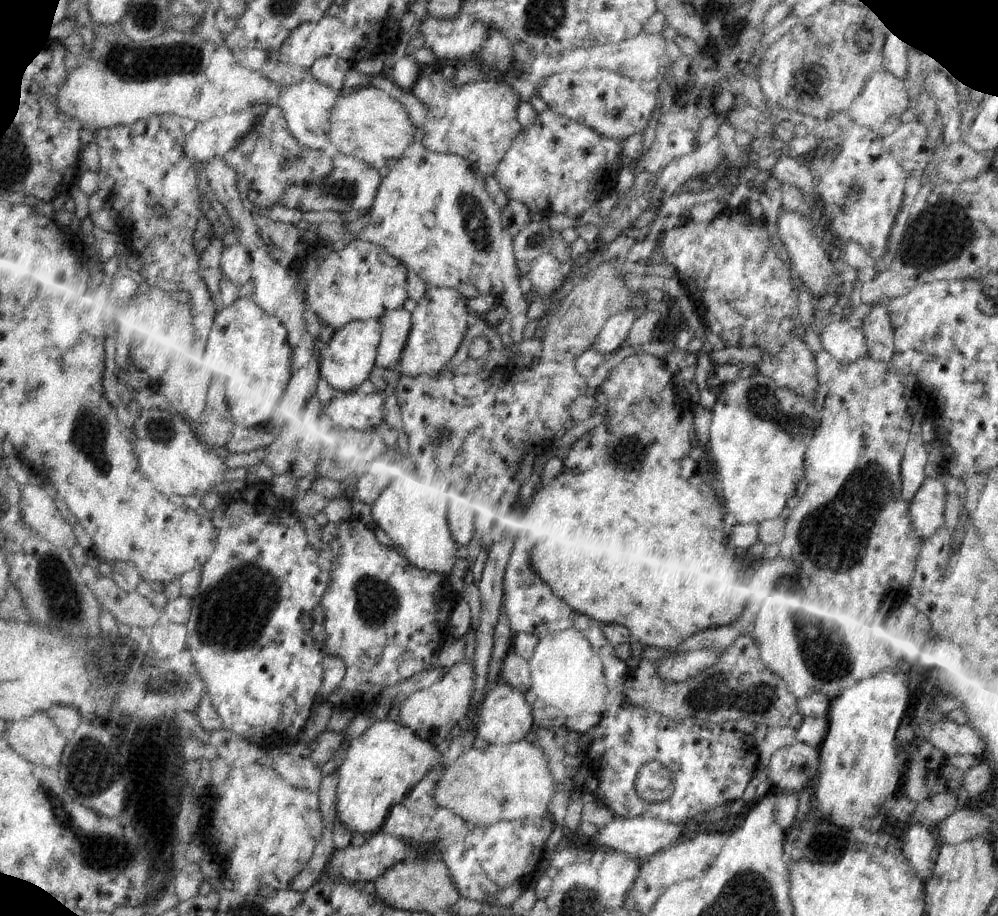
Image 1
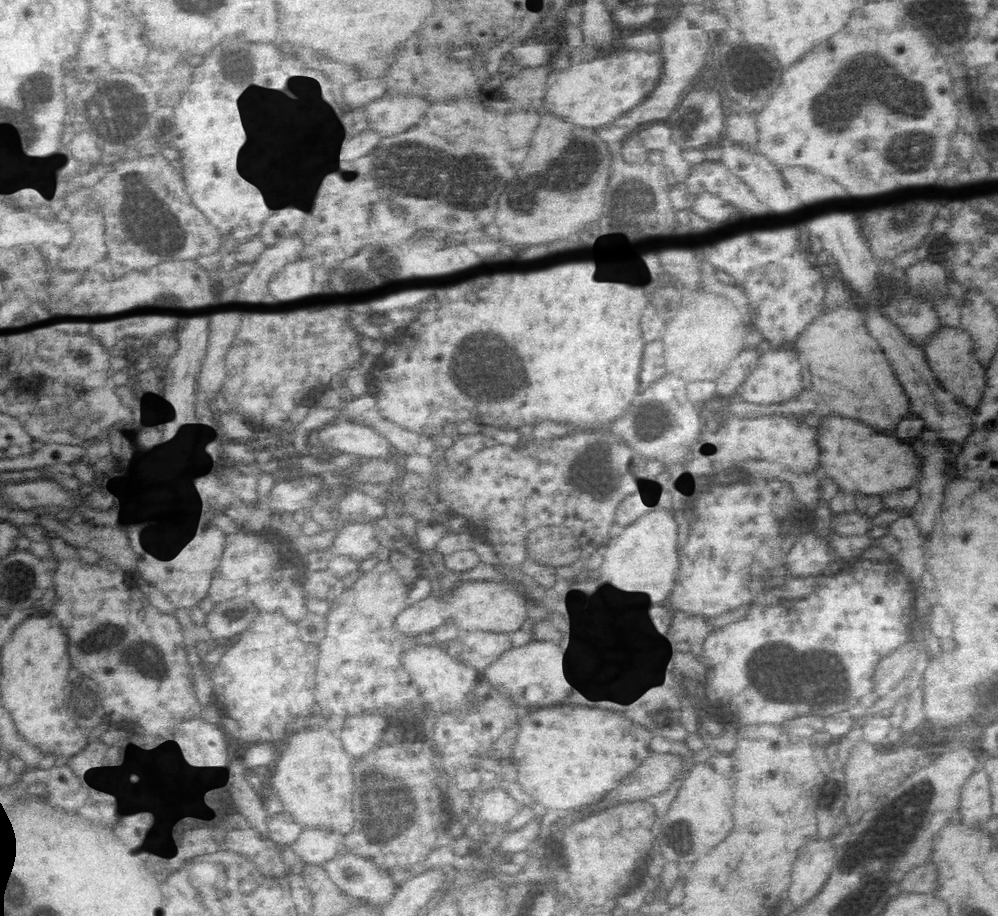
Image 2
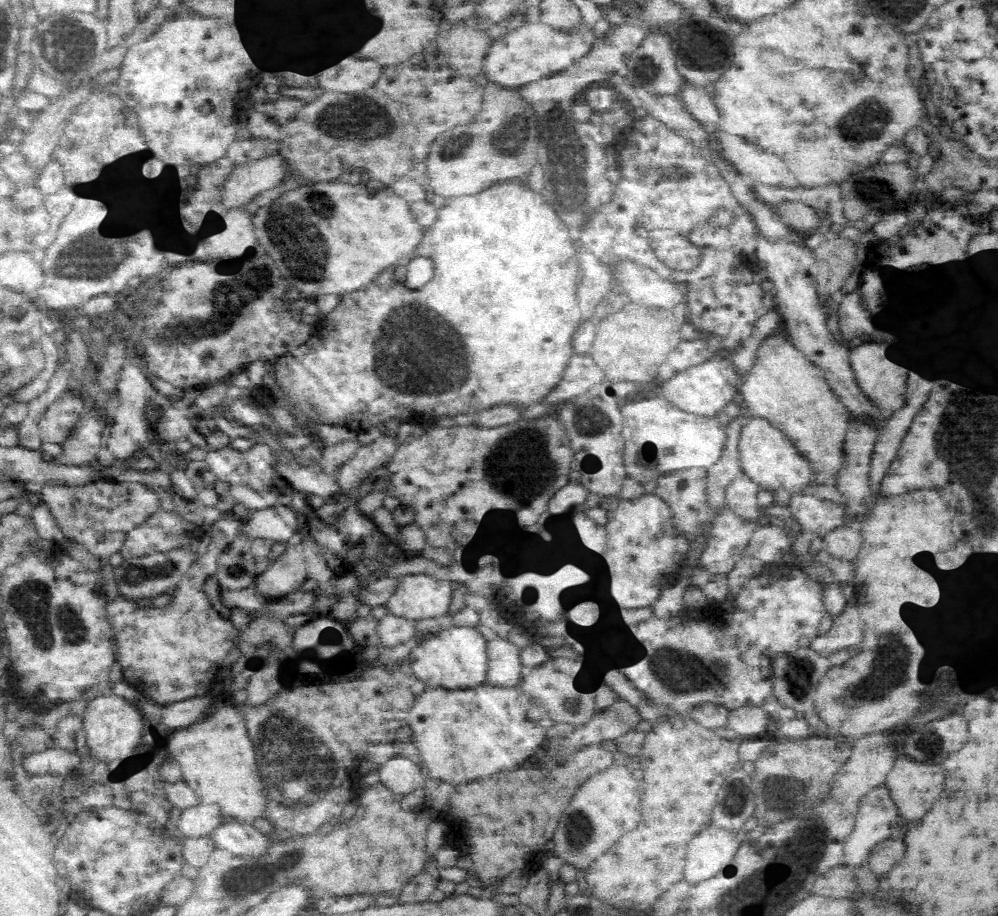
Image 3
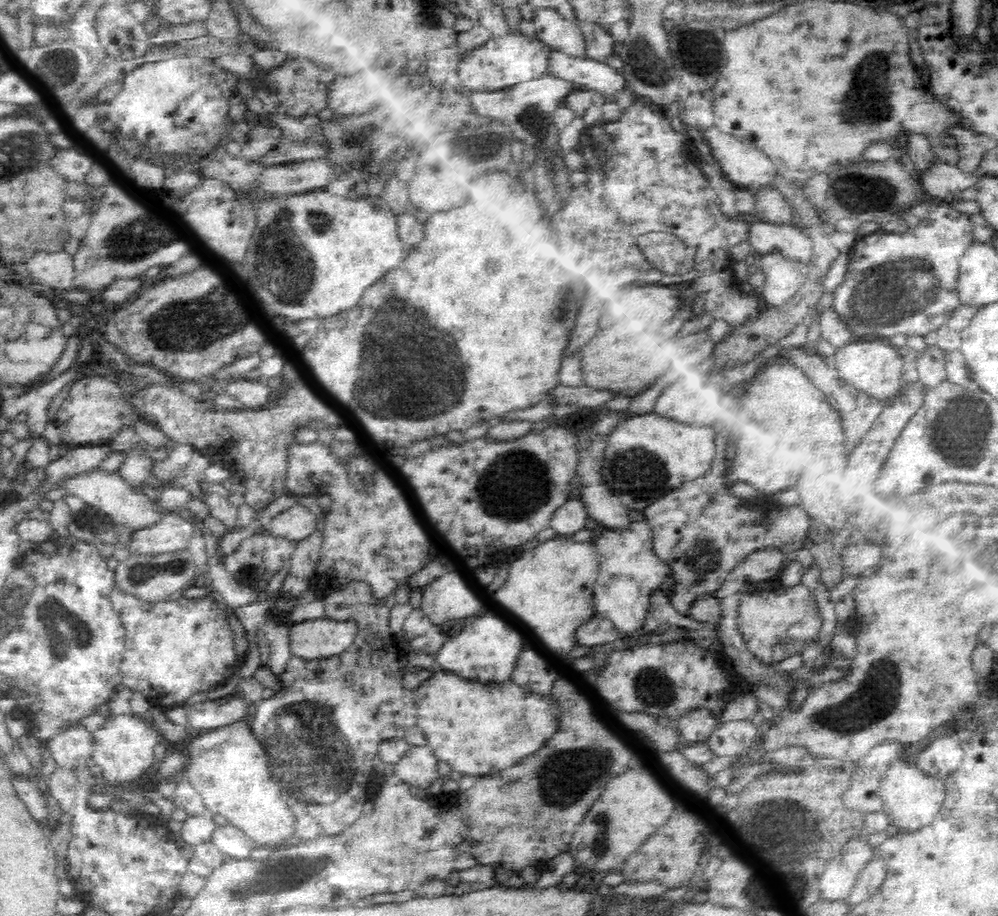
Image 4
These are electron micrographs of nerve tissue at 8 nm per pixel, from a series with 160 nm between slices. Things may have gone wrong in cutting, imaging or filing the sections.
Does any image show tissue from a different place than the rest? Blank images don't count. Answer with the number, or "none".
none

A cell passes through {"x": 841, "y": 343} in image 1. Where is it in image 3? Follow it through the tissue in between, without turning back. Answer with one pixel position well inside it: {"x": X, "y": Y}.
{"x": 232, "y": 238}

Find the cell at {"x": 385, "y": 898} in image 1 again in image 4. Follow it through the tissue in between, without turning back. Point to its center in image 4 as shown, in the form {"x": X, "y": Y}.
{"x": 875, "y": 368}

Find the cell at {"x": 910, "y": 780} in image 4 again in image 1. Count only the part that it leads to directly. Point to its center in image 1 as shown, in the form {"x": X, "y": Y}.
{"x": 37, "y": 740}

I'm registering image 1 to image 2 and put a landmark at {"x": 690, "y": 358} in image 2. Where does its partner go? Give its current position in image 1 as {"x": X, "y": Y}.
{"x": 560, "y": 649}

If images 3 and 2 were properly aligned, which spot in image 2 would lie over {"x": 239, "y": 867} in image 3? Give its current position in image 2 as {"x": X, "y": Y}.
{"x": 342, "y": 903}

